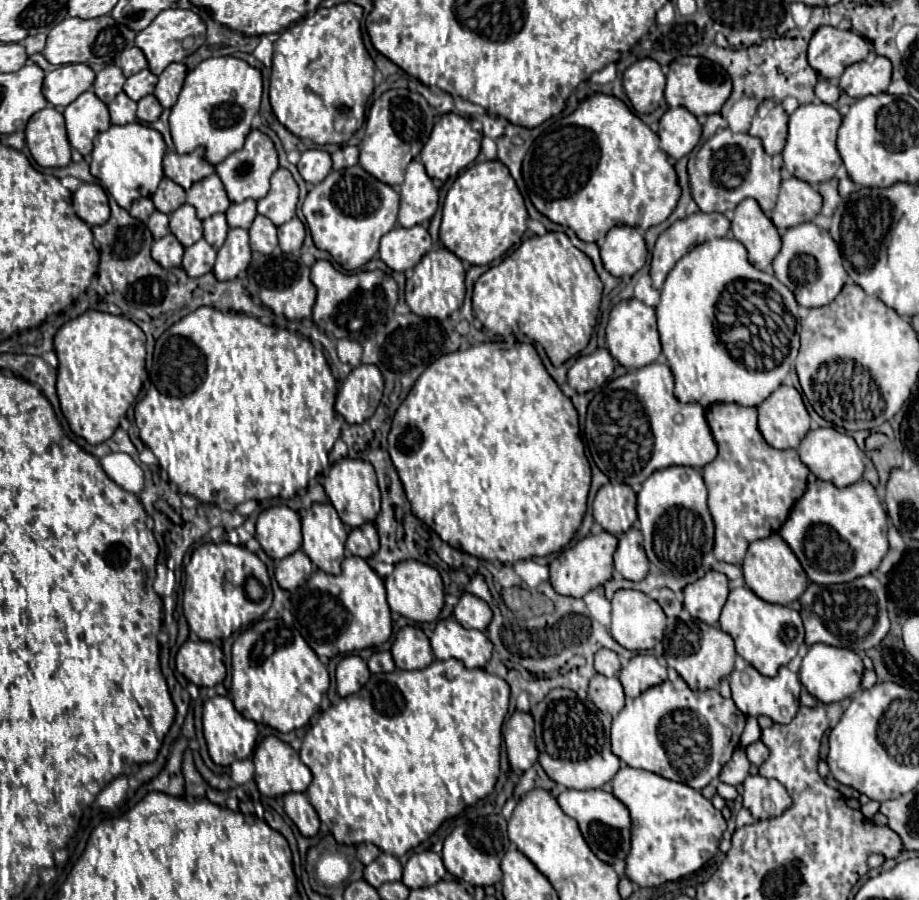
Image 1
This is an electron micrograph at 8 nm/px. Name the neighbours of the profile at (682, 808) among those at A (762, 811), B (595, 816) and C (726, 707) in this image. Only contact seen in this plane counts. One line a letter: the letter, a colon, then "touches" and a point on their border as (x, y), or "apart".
A: apart
B: touches (629, 818)
C: touches (662, 776)

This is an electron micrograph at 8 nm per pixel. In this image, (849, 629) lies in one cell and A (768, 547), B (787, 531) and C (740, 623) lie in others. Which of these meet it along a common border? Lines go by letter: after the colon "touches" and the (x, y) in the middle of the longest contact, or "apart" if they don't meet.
A: touches (803, 591)
B: touches (842, 582)
C: touches (802, 625)

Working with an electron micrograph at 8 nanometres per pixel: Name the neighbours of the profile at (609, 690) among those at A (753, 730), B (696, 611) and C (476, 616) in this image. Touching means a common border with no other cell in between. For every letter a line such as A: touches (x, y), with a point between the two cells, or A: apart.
A: apart
B: apart
C: apart

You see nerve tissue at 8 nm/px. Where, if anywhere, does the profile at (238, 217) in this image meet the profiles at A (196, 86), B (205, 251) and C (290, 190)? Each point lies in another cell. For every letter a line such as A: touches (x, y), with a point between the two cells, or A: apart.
A: apart
B: apart
C: touches (255, 208)

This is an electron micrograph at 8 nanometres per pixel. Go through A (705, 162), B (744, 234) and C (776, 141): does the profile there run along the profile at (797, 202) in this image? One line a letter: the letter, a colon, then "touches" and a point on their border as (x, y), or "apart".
A: touches (777, 197)
B: touches (774, 224)
C: apart

